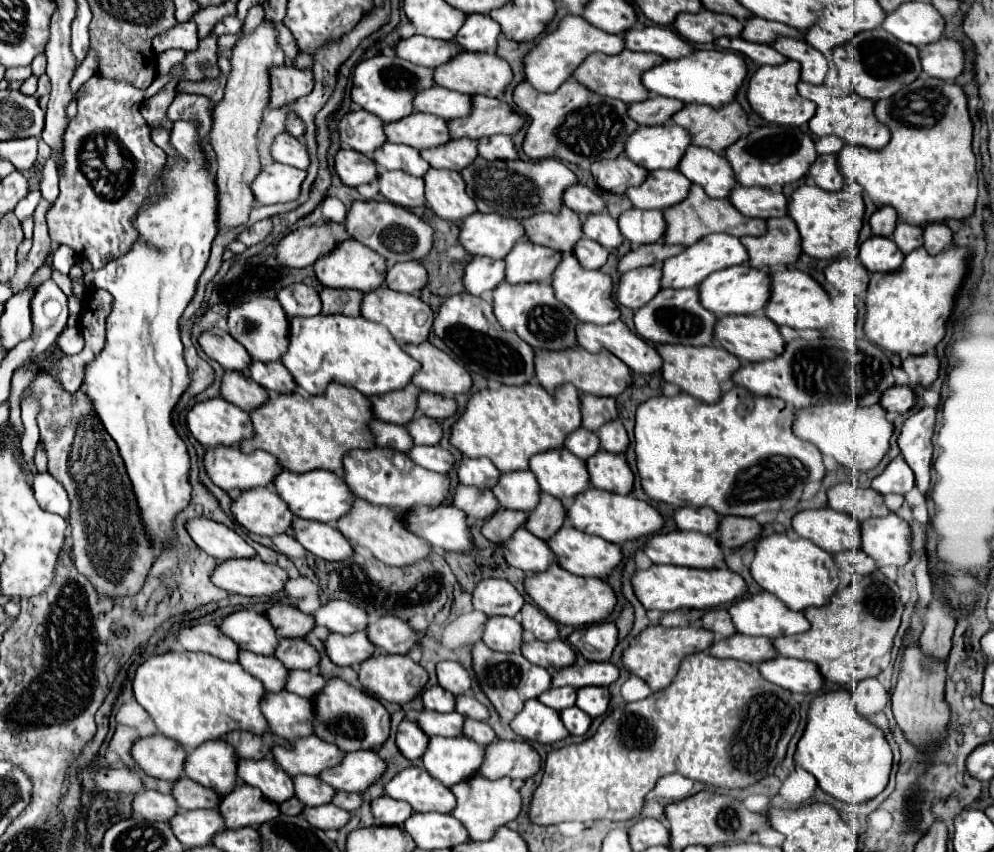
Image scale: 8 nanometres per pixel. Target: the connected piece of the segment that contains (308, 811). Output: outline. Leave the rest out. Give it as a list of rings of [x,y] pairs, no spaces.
[[[328,803],[328,805],[320,805],[320,807],[306,807],[302,817],[310,825],[316,825],[318,829],[326,831],[326,829],[342,829],[348,823],[350,813]]]

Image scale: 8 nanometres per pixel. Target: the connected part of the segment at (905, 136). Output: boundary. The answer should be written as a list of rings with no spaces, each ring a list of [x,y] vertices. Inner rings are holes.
[[[922,73],[908,87],[900,89],[900,93],[878,101],[876,117],[890,129],[892,139],[880,151],[844,145],[838,153],[838,163],[846,181],[860,183],[876,207],[894,207],[898,213],[898,221],[910,225],[924,227],[936,221],[970,217],[974,213],[974,203],[978,197],[978,173],[976,157],[972,153],[972,119],[968,113],[968,99],[962,87],[952,81],[926,77]]]

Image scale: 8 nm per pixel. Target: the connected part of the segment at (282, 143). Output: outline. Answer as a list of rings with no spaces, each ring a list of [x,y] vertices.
[[[282,133],[276,137],[274,145],[272,145],[272,157],[278,163],[286,163],[298,169],[308,169],[310,165],[310,155],[308,155],[308,147],[298,141],[296,137],[292,137],[290,133]]]

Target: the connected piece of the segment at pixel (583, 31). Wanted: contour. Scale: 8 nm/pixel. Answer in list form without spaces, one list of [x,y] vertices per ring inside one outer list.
[[[566,15],[558,29],[550,35],[546,35],[530,55],[524,59],[524,73],[526,81],[532,83],[538,91],[556,91],[576,69],[578,65],[590,55],[590,53],[606,53],[606,55],[618,55],[624,51],[624,35],[610,35],[602,29],[596,29],[594,25],[588,25],[584,17],[580,15]]]

